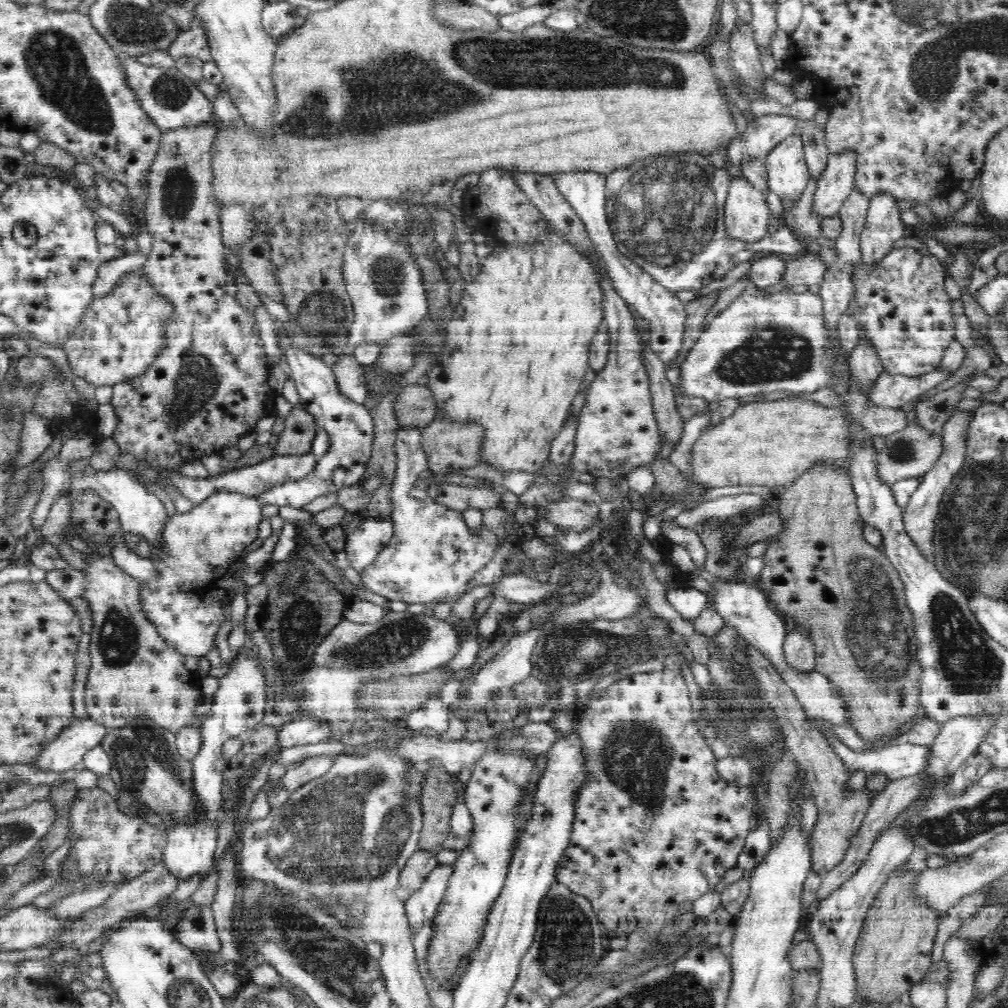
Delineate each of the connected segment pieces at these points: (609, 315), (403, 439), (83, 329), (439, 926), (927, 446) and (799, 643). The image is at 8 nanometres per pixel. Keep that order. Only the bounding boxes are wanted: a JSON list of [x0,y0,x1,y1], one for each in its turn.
[[570,272,661,478],[359,427,499,605],[64,268,171,386],[426,750,540,989],[878,423,944,486],[783,630,816,672]]

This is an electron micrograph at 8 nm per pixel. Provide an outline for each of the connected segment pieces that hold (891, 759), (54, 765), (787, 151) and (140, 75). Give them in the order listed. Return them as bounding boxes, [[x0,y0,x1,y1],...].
[[824,735,930,779],[32,719,107,772],[765,133,809,203],[119,55,214,133]]

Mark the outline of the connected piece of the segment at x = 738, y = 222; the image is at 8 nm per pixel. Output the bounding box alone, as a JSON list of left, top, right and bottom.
[723,176,770,244]

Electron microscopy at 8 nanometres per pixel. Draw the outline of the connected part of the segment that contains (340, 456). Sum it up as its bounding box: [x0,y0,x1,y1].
[256,324,373,509]

